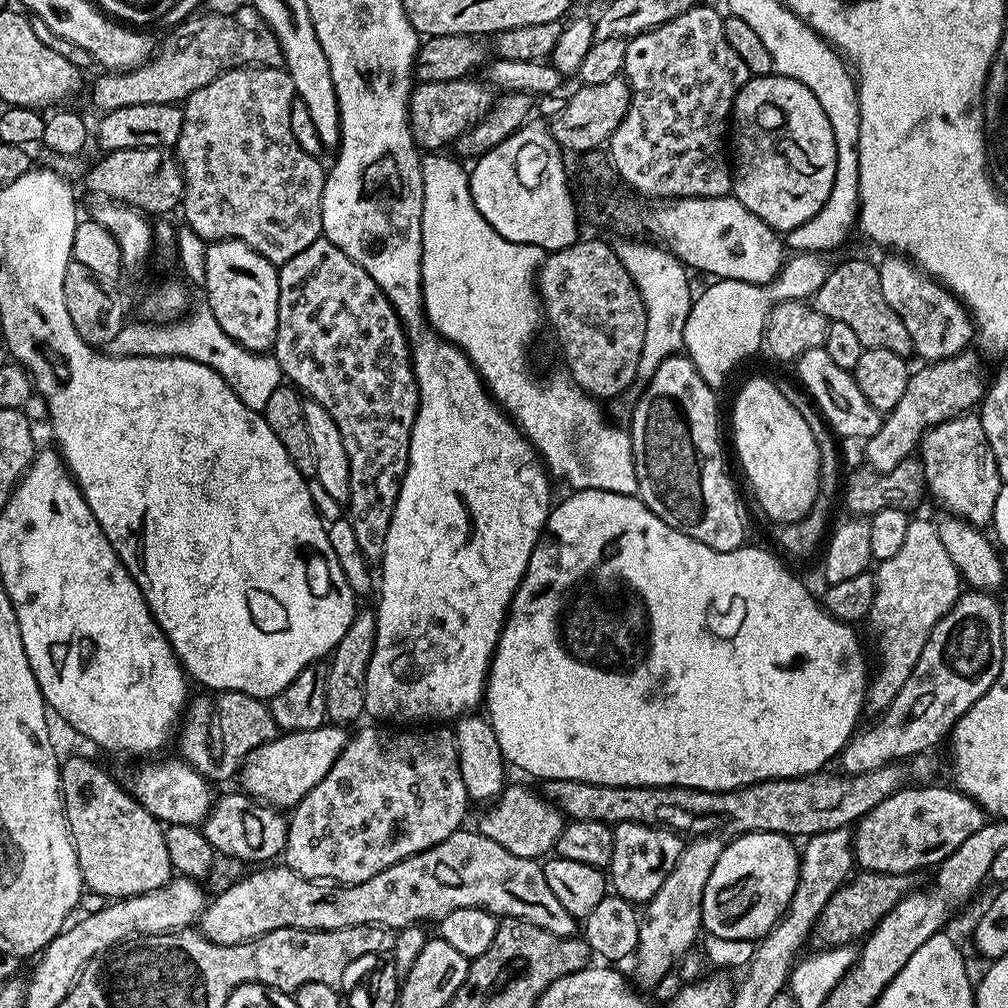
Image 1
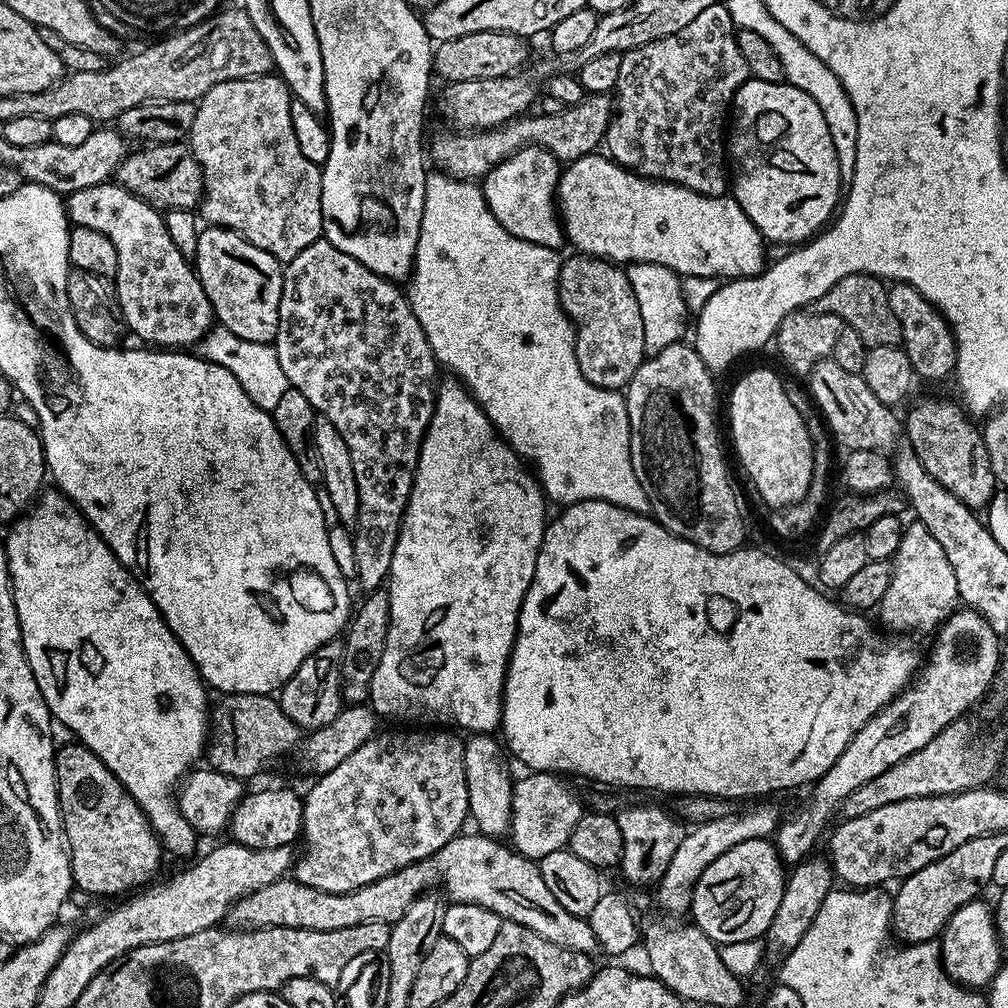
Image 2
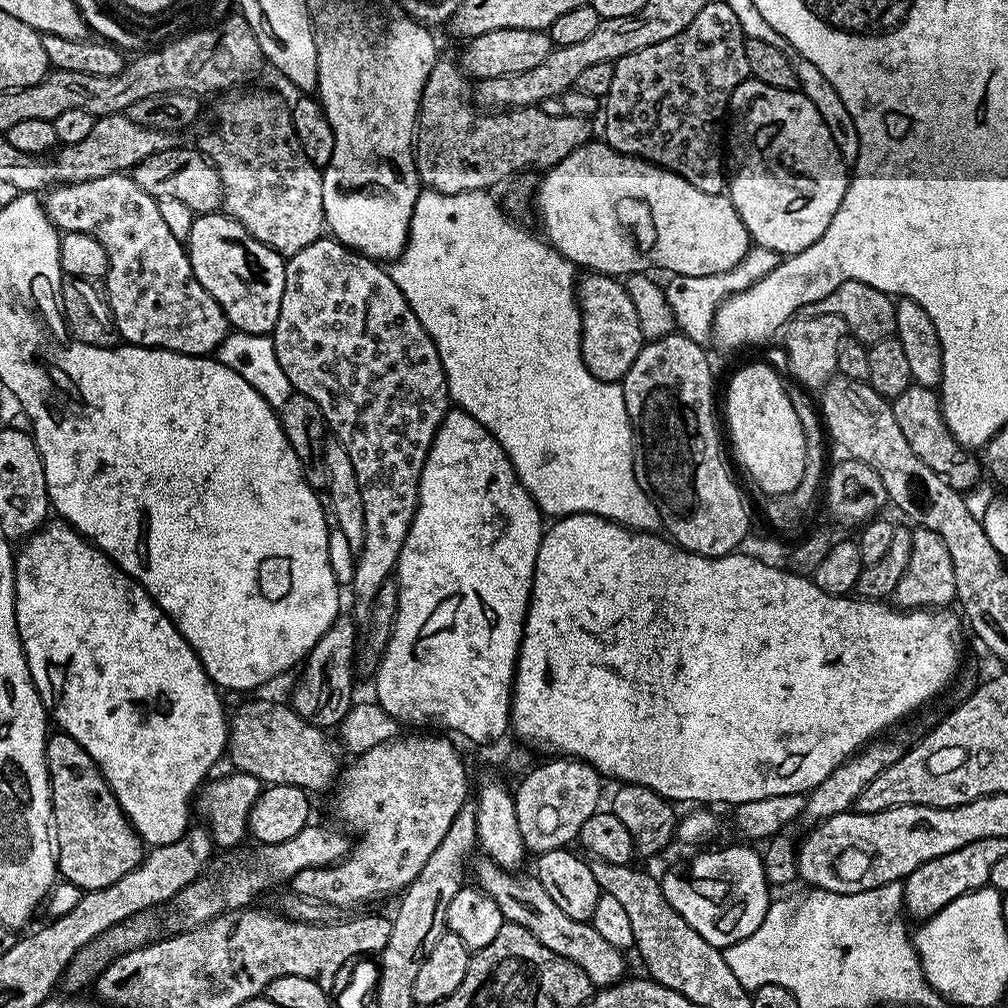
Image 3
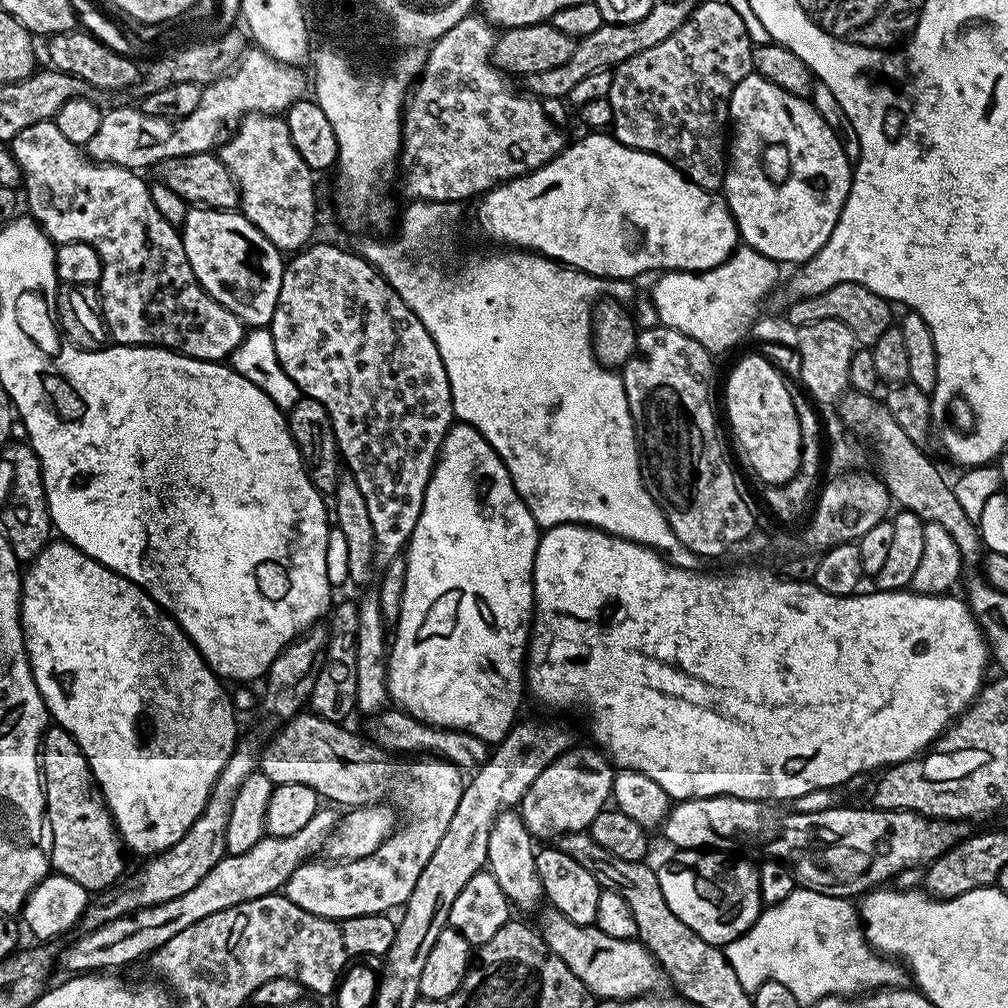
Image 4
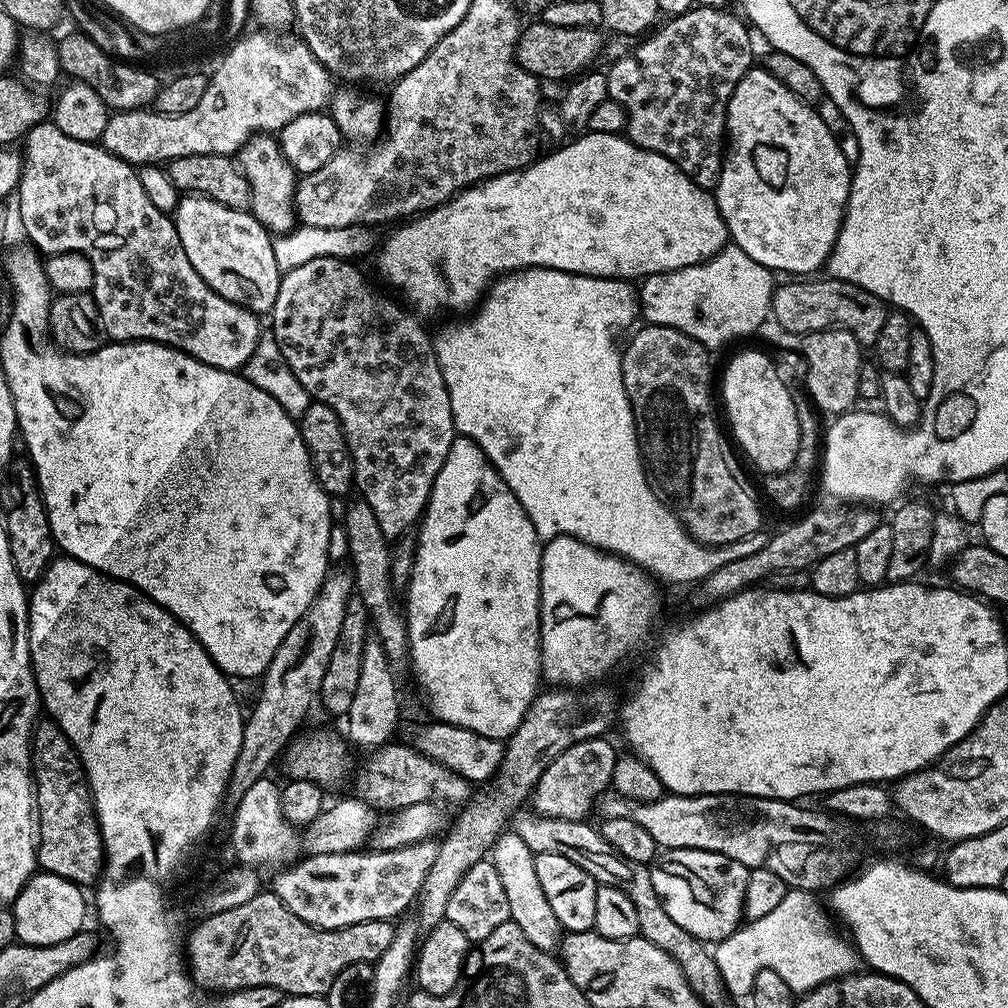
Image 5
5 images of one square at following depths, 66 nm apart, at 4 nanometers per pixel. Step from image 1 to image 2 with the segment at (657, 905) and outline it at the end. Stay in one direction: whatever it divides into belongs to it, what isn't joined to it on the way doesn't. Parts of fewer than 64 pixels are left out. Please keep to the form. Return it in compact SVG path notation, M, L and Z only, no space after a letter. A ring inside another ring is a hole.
M758 802L755 808L744 812L729 812L722 818L712 819L708 823L695 825L691 830L685 831L678 850L674 850L674 858L670 858L670 866L664 871L664 877L658 881L655 889L656 896L660 899L663 910L669 917L683 917L692 906L694 885L700 880L702 870L709 868L714 858L722 858L726 850L738 846L744 840L766 840L771 837L782 820L779 808L774 804Z

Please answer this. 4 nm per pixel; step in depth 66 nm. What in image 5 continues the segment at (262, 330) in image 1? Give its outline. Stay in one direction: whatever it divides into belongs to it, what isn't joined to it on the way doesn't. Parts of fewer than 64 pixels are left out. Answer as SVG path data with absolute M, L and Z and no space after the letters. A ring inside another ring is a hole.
M184 194L176 203L174 223L190 266L214 291L257 314L271 313L282 271L275 262L273 237L251 211L239 212L205 196Z

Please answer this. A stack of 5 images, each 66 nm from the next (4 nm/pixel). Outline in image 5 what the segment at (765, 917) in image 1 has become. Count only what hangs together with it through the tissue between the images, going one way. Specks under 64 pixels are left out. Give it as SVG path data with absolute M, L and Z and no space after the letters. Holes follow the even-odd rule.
M669 848L661 851L652 861L649 872L651 881L657 887L658 901L669 917L693 935L698 941L719 942L736 931L744 920L744 899L746 898L746 882L749 868L742 862L734 862L734 858L726 858L726 854L712 854L710 850L690 850L689 848Z

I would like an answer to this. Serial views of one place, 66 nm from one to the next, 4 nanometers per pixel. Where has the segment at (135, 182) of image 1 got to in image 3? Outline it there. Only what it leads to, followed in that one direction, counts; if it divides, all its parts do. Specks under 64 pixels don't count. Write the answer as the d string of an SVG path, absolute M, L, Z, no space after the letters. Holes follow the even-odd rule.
M173 146L158 154L150 154L150 158L146 158L131 169L130 175L132 180L138 182L138 186L142 186L142 190L146 190L146 194L150 194L155 200L175 198L186 202L186 206L190 206L193 214L215 212L224 202L222 178L218 178L216 167L196 146L192 148Z

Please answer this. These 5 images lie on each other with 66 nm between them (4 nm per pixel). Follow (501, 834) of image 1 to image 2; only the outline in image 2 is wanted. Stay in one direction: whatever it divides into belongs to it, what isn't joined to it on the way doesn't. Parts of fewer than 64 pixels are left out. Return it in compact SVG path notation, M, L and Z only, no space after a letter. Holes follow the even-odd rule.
M529 771L512 785L512 826L510 844L526 858L540 861L546 854L565 847L569 836L584 815L585 805L580 805L576 792L563 775L554 772Z

